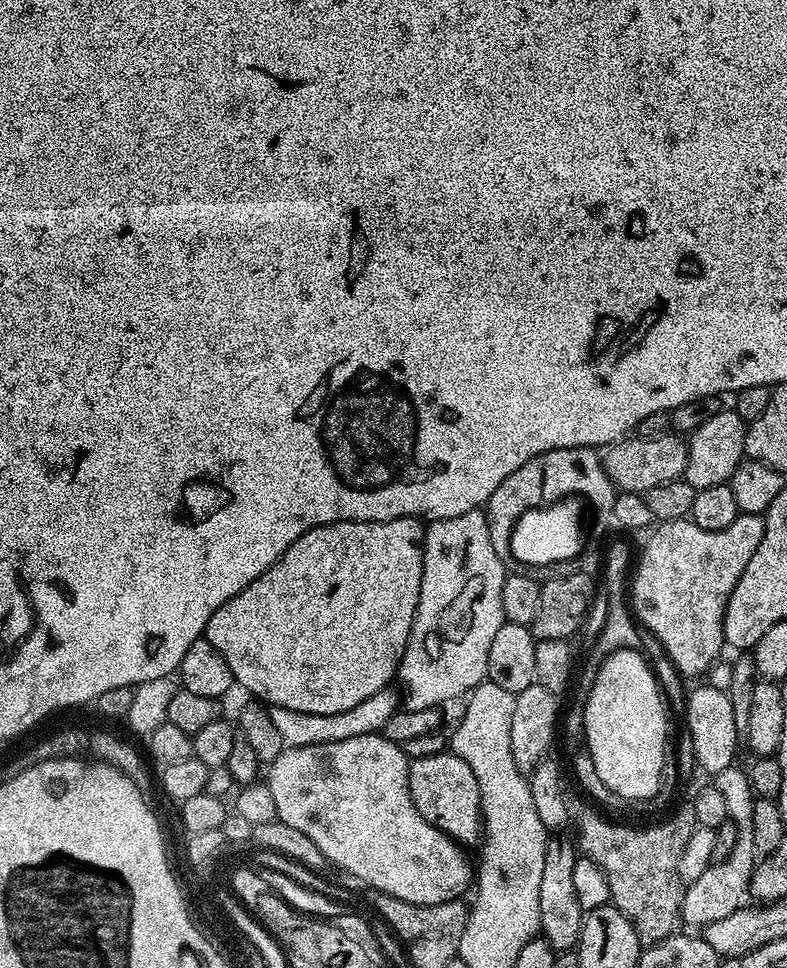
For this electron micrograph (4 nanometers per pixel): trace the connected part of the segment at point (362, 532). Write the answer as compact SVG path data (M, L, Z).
M415 516L393 520L339 520L312 528L299 536L265 572L254 578L254 582L250 582L246 590L214 610L210 622L206 622L203 639L208 640L210 646L214 646L218 654L222 654L222 658L226 658L226 666L230 666L233 681L239 687L241 684L246 691L253 692L257 701L274 708L302 710L306 714L342 714L342 710L350 710L353 706L358 706L358 702L366 702L370 694L378 694L393 683L391 680L397 679L422 590L424 529L425 525Z

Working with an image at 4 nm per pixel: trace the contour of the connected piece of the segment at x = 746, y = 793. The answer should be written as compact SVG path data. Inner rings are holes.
M733 766L715 773L714 786L722 790L726 798L726 810L731 823L738 830L738 842L734 844L734 851L724 864L710 865L702 878L694 878L692 884L687 885L680 907L680 919L689 929L702 930L710 922L719 922L734 910L738 910L745 903L748 896L748 883L752 872L757 866L758 857L754 850L754 834L752 833L752 811L754 810L754 793L752 784L748 781L747 771L742 767Z

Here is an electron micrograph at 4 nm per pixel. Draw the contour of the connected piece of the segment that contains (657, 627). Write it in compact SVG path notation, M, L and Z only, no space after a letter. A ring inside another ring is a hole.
M745 512L737 516L734 522L730 522L726 530L702 530L702 526L693 524L691 519L669 520L657 528L660 529L649 538L648 545L640 556L640 565L637 568L635 565L634 575L630 580L630 608L635 619L660 639L659 647L671 658L681 677L700 676L719 658L720 651L725 651L726 602L734 586L738 586L742 570L746 570L750 558L754 558L758 542L762 542L764 517L755 512Z

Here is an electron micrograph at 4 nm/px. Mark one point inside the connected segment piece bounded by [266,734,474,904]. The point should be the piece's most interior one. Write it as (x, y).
(352, 799)

